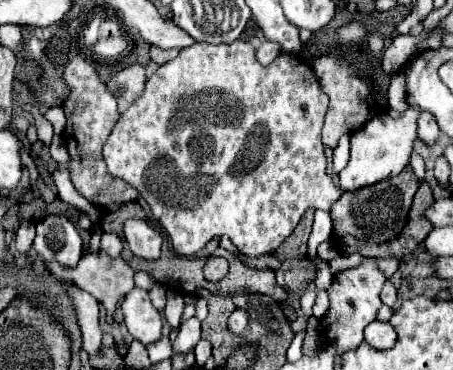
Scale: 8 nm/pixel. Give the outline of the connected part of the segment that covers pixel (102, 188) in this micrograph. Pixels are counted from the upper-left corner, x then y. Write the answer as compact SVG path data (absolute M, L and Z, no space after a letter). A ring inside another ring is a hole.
M74 58L66 70L64 70L64 80L70 86L70 96L64 100L64 112L66 112L66 148L72 158L70 162L70 172L72 172L72 184L76 190L94 202L96 206L102 206L106 212L108 210L118 210L122 204L136 200L138 192L134 186L126 184L120 178L112 178L104 166L102 158L102 146L108 140L114 124L118 122L118 108L116 108L116 98L108 94L106 86L98 80L98 74L94 70L94 64L84 60L84 58Z

